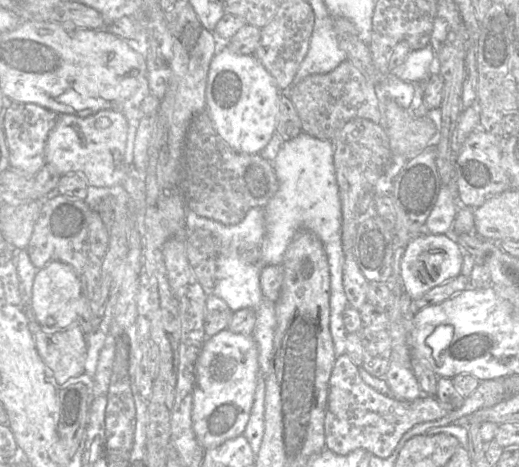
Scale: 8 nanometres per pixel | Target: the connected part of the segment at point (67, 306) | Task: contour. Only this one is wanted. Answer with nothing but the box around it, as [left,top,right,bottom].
[30,261,81,327]

